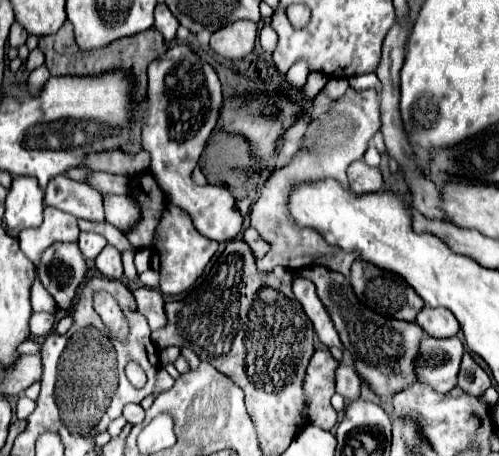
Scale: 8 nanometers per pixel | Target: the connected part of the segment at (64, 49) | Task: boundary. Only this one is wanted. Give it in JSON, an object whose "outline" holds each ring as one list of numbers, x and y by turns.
{"outline":[[65,22,59,32,51,34,51,36,45,36,39,40,39,46,45,54,45,66,49,68,51,74,55,76,67,76,67,74,73,74,73,76,89,76,89,74,101,74,105,70,111,70,111,68,127,68,133,72,135,82,137,82,137,98,143,98,145,96,145,72,147,72,147,66,161,54,165,52,167,44,161,36,161,32,157,32,157,28,149,28,137,36,129,36,129,38,121,38,121,40,115,40,113,44,107,44,105,48,95,48,95,50,81,50,75,42,75,36,73,36,73,26,69,22]]}

